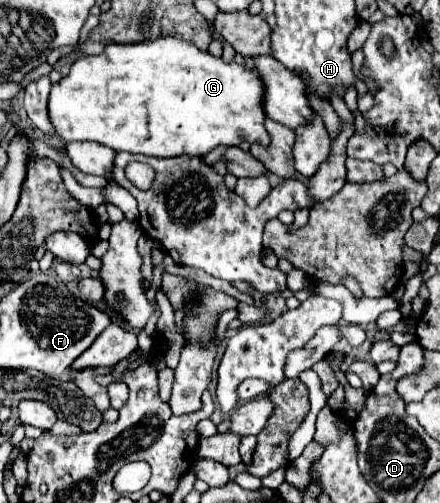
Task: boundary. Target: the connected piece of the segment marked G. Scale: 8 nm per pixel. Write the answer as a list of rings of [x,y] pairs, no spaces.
[[[166,36],[166,38],[158,38],[158,40],[148,40],[148,42],[142,42],[142,44],[108,44],[104,48],[104,52],[98,54],[98,56],[78,58],[72,64],[68,76],[64,76],[58,84],[52,86],[52,92],[50,92],[50,98],[48,98],[48,116],[50,116],[50,122],[56,128],[58,136],[64,142],[74,142],[74,140],[78,140],[78,142],[100,142],[102,146],[108,146],[116,152],[126,150],[126,152],[132,152],[132,154],[146,154],[146,156],[158,156],[158,158],[170,158],[170,156],[182,156],[182,154],[204,156],[218,144],[238,146],[240,140],[246,140],[250,144],[260,142],[260,144],[266,146],[270,142],[270,136],[264,128],[266,114],[264,114],[264,108],[262,108],[262,96],[264,96],[262,82],[252,70],[248,70],[248,68],[244,68],[236,62],[226,64],[222,58],[216,58],[210,52],[204,52],[204,50],[196,48],[186,40]]]

